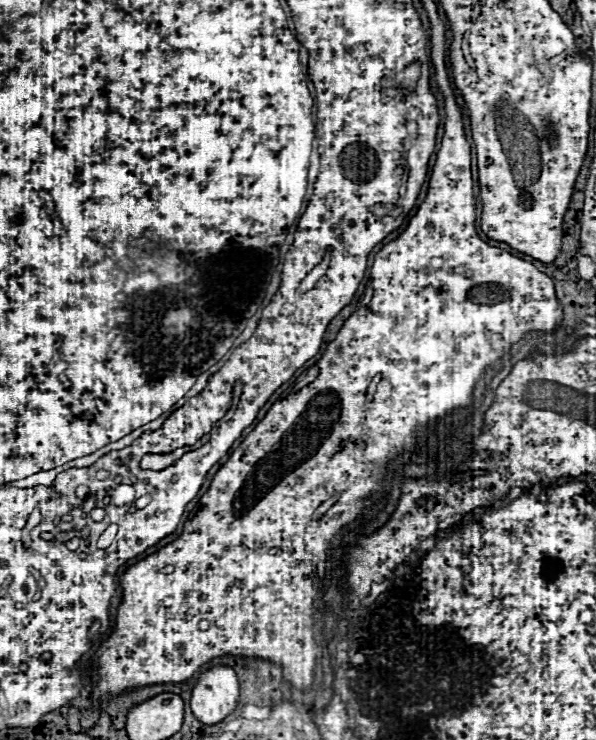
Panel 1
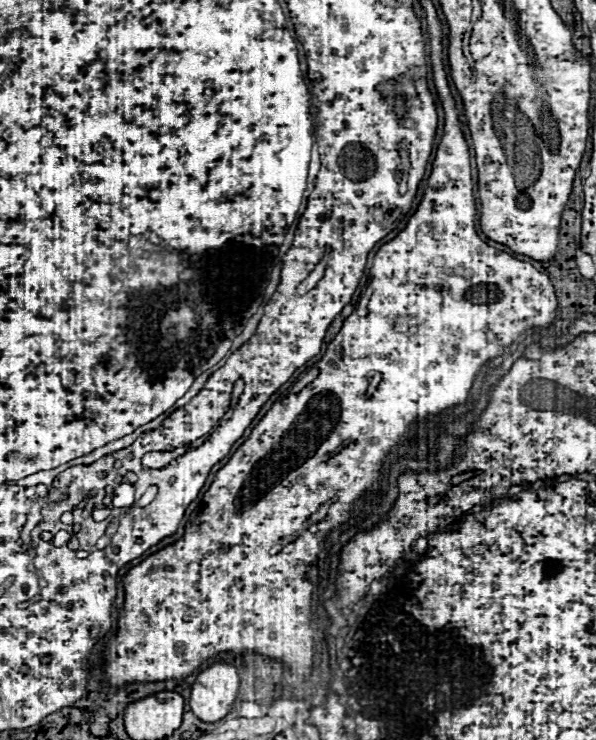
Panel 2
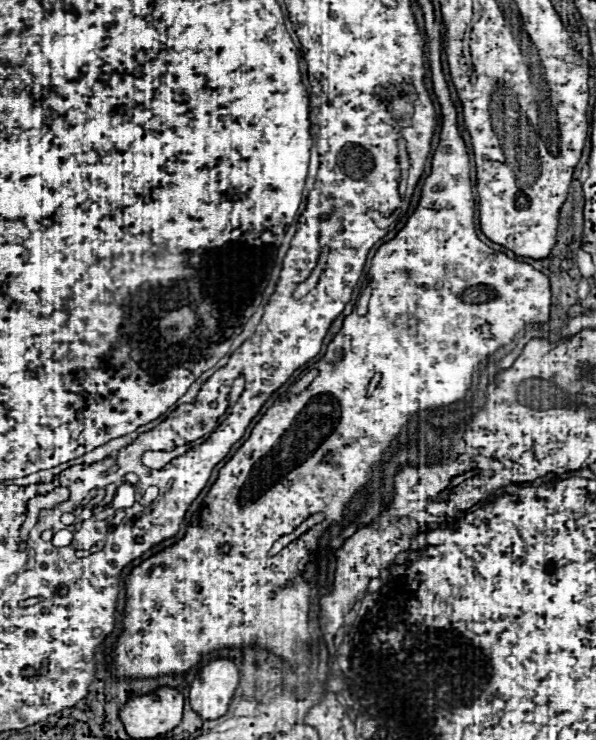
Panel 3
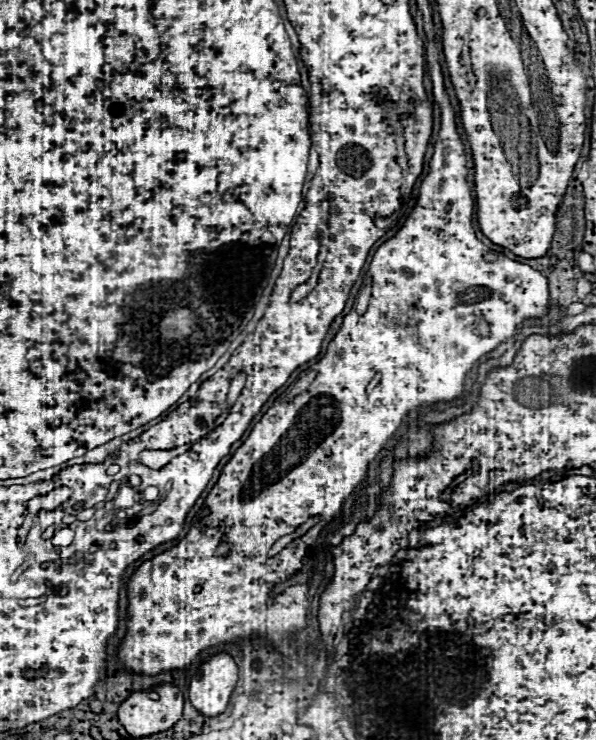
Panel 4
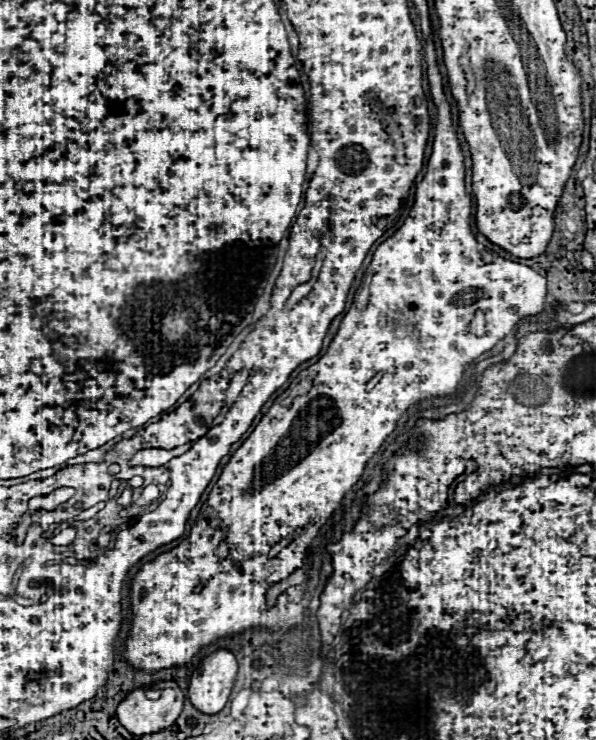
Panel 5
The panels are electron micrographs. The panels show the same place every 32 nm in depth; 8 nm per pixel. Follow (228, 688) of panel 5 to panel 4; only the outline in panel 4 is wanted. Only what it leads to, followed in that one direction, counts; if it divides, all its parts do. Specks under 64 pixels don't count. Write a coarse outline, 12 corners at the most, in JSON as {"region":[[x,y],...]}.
{"region":[[230,654],[210,656],[190,682],[204,716],[226,710],[238,680]]}

